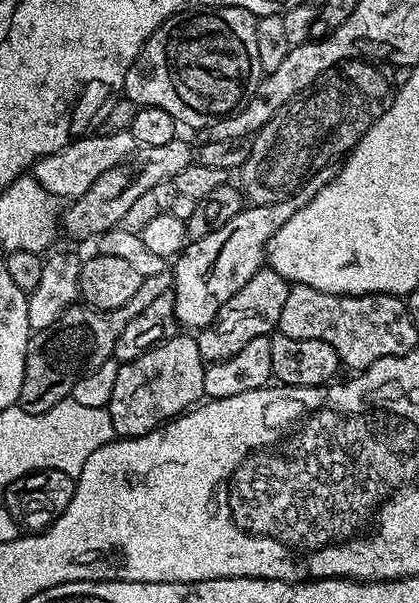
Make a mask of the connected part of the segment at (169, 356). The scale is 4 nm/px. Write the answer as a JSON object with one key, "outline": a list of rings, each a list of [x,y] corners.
{"outline":[[[188,332],[177,333],[176,337],[123,363],[106,407],[113,421],[114,434],[120,438],[137,438],[171,422],[185,410],[193,409],[204,398],[205,365],[195,337]]]}

